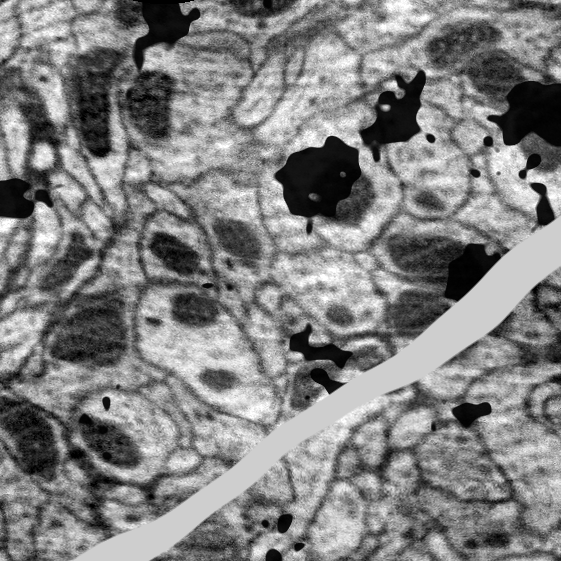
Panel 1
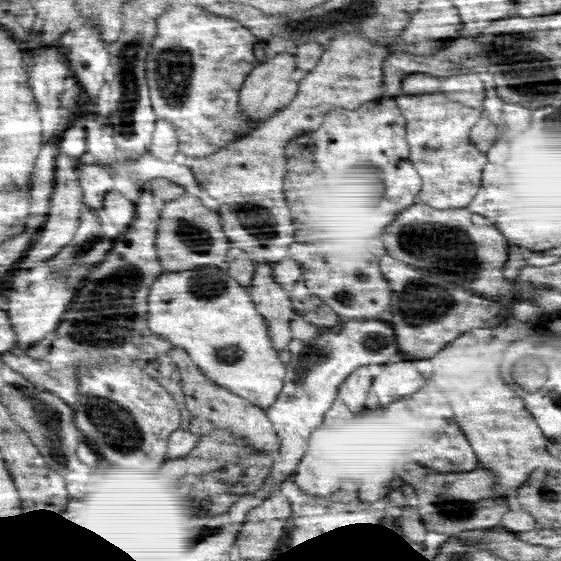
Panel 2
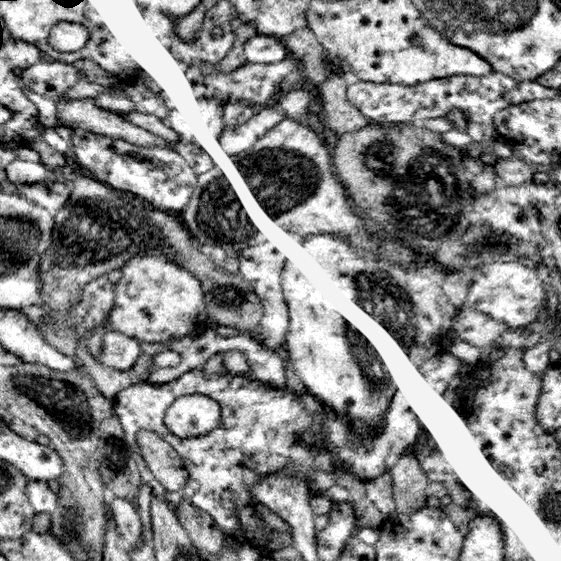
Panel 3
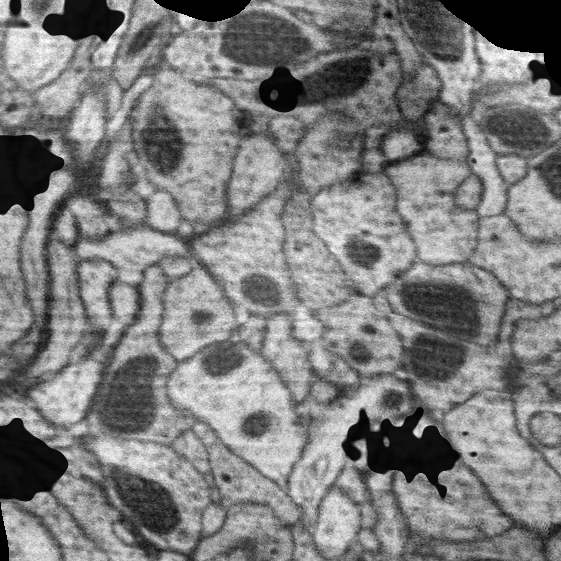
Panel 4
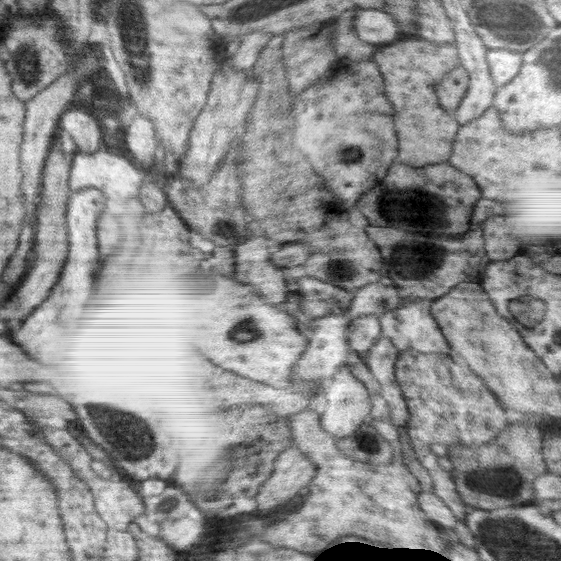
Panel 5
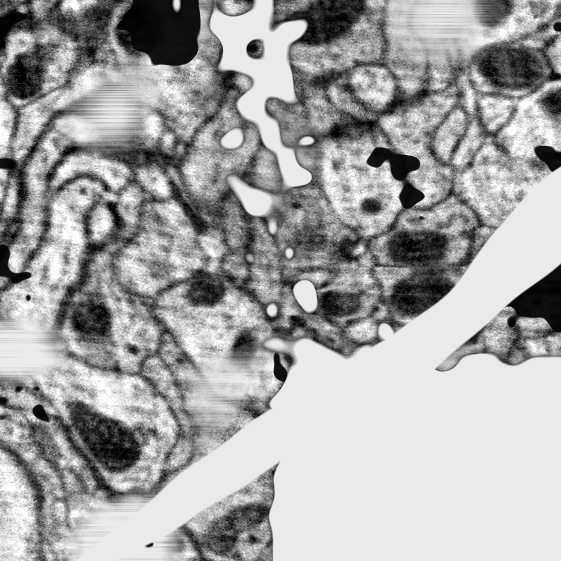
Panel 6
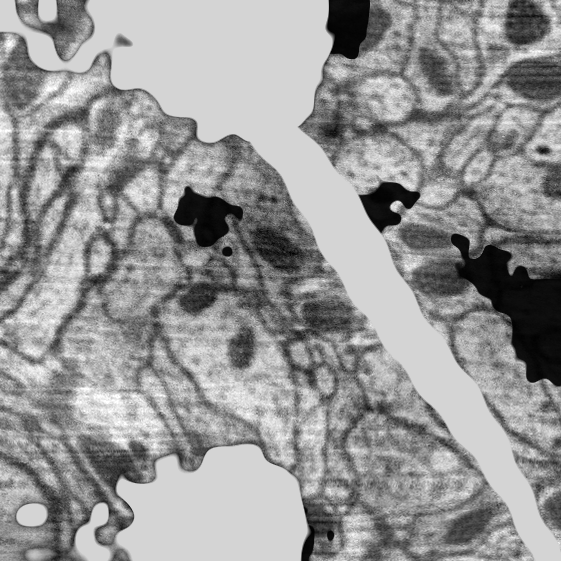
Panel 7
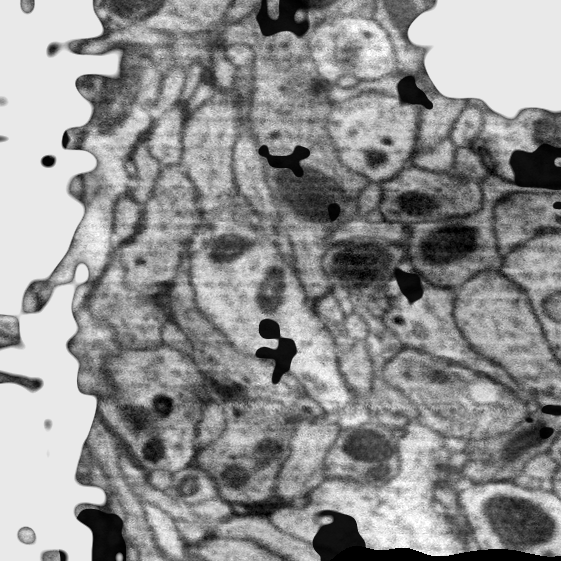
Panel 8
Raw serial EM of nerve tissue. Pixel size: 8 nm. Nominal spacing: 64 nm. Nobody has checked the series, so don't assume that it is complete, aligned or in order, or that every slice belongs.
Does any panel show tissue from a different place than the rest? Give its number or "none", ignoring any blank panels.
3

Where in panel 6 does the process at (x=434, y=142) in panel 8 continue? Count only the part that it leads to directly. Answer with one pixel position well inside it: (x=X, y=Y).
(x=447, y=137)

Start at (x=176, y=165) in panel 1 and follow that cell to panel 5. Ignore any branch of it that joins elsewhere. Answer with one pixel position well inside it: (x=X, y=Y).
(x=167, y=51)

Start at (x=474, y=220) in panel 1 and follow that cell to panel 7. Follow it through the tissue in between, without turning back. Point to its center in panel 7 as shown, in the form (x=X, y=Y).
(x=522, y=197)

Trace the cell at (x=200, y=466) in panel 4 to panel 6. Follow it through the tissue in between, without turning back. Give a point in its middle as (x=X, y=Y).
(x=154, y=369)

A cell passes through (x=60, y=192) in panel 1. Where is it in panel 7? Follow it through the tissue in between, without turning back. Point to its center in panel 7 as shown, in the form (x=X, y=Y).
(x=34, y=328)

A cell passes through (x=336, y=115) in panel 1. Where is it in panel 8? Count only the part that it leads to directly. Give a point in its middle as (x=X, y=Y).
(x=376, y=134)

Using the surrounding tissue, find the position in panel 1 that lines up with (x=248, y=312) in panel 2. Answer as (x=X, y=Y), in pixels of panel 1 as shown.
(x=242, y=334)

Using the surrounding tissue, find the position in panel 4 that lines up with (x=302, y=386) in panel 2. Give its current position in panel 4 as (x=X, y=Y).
(x=314, y=454)

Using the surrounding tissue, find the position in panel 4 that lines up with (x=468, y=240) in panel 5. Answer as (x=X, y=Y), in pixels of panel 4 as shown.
(x=493, y=341)

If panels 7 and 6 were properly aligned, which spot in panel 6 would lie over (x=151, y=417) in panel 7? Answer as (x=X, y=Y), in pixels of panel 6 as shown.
(x=153, y=396)

